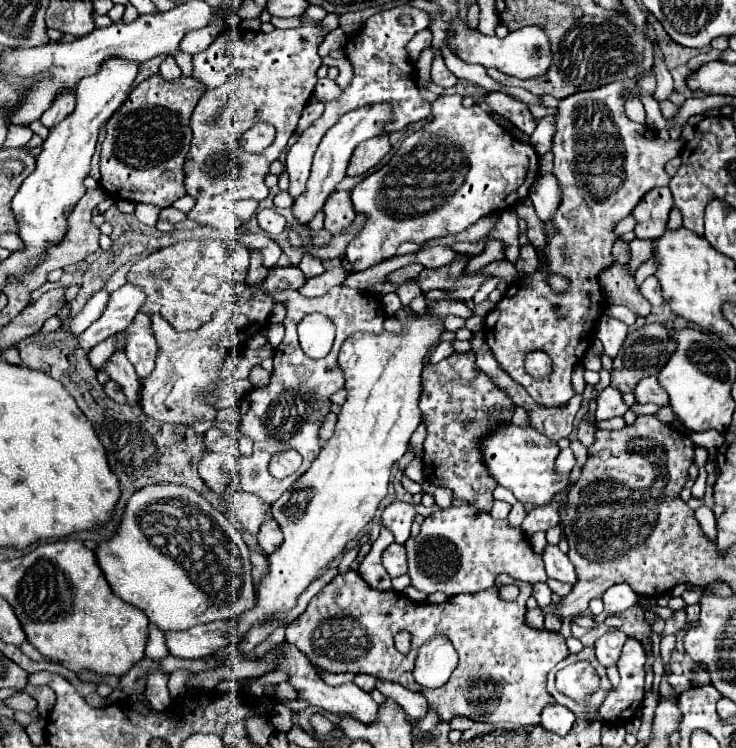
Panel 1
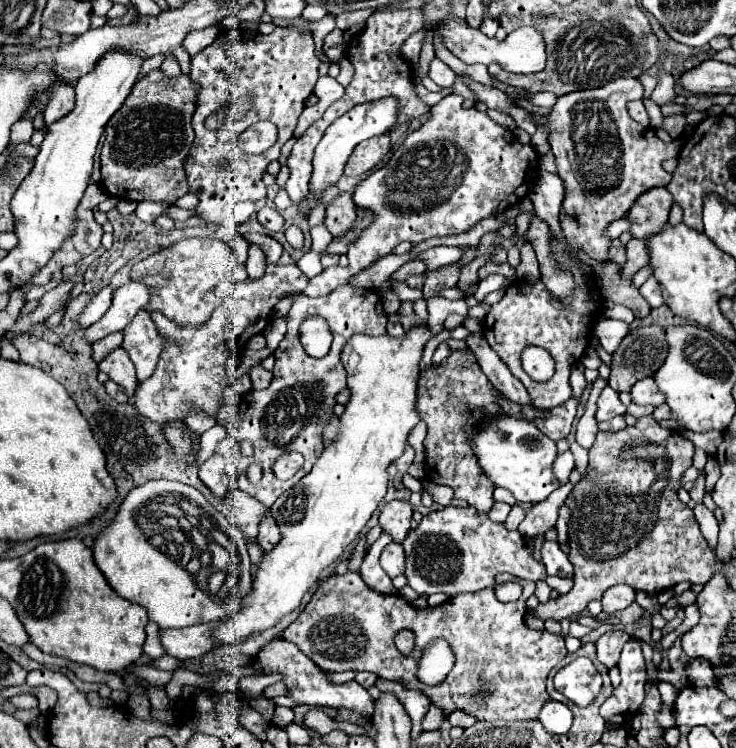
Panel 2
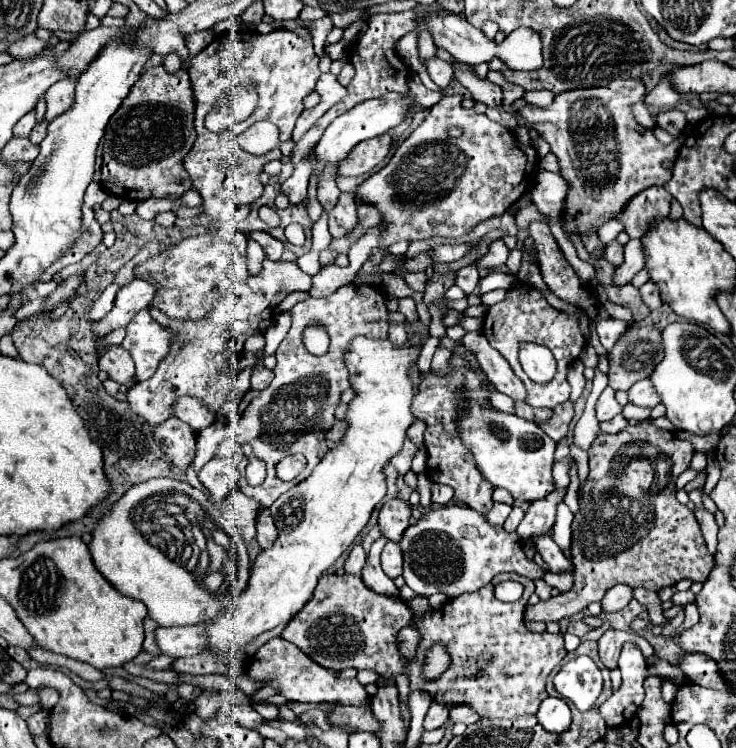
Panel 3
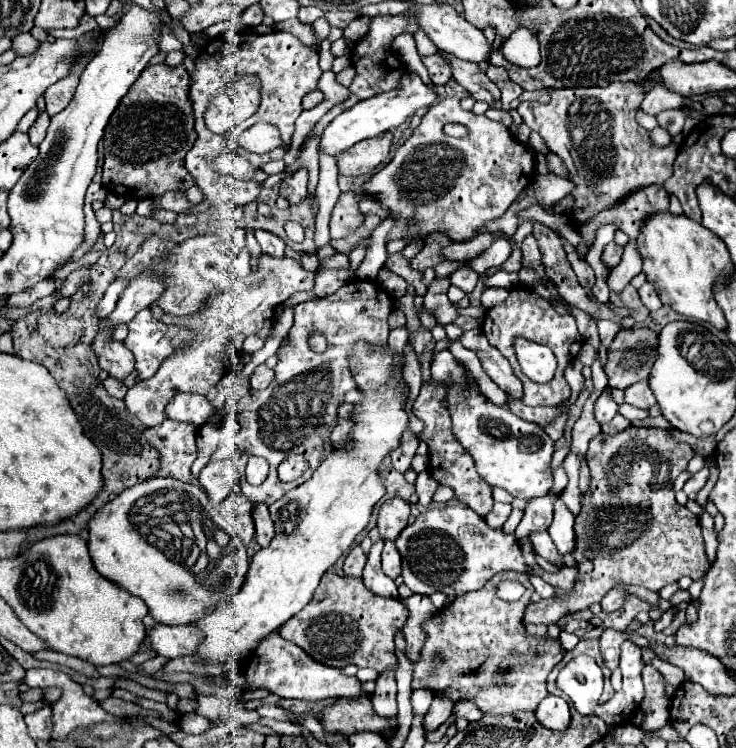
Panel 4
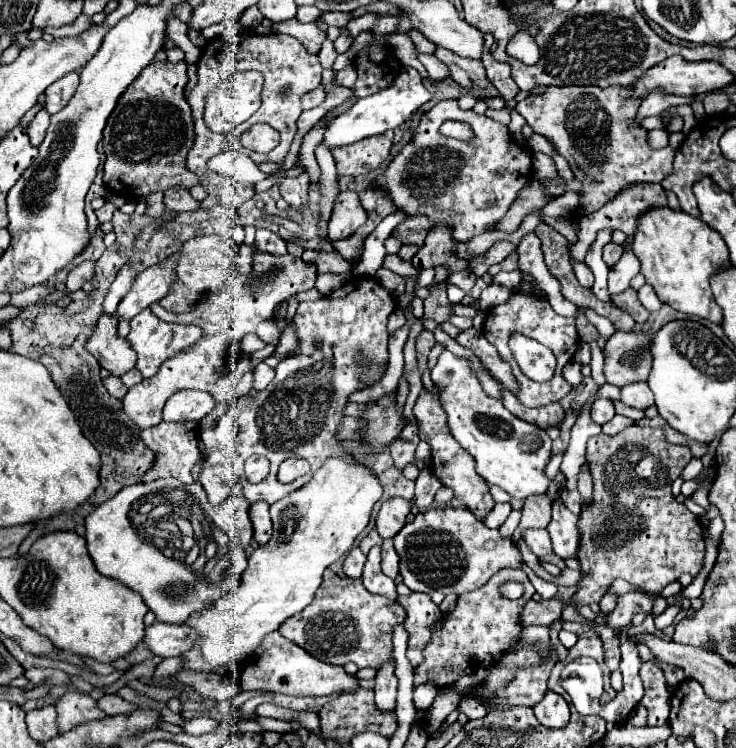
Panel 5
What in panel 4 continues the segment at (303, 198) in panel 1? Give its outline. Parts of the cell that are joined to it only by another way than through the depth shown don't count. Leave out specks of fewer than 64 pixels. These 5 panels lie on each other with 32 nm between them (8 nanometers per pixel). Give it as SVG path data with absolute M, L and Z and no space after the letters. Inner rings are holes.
M412 70L406 72L406 76L402 78L402 88L398 90L390 90L390 92L384 92L382 96L374 96L370 100L362 100L362 104L356 104L354 108L342 112L338 118L334 118L330 122L330 126L324 130L322 138L320 138L320 146L318 150L330 154L332 158L336 158L338 154L346 152L348 148L352 148L356 142L360 140L366 140L366 138L374 138L374 136L380 136L388 130L394 130L398 128L408 116L412 116L416 110L420 108L426 108L430 104L434 104L436 100L436 92L430 92L430 88L426 88L420 80L420 76Z

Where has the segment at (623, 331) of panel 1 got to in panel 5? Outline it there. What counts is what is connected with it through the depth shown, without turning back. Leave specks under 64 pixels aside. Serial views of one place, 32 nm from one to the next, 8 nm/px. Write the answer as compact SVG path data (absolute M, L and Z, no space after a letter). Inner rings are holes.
M584 310L584 314L586 314L586 318L598 328L598 332L600 332L600 336L604 336L606 340L616 332L616 328L614 328L614 324L608 320L608 318L602 318L602 316L598 316L596 312L592 312L592 310Z

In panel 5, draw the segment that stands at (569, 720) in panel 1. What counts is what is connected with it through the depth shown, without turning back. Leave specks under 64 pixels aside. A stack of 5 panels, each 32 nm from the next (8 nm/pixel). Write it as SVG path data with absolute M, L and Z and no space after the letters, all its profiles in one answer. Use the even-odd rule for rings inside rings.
M550 690L546 692L546 698L542 698L540 704L534 706L534 714L546 728L564 728L570 720L568 702Z

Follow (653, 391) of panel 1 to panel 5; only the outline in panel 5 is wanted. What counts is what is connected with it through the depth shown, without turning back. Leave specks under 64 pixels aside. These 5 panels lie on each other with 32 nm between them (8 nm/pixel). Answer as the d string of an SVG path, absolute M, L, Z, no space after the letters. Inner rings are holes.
M636 382L636 384L628 384L626 388L622 388L622 402L640 410L646 410L648 406L654 404L654 394L650 392L646 382Z

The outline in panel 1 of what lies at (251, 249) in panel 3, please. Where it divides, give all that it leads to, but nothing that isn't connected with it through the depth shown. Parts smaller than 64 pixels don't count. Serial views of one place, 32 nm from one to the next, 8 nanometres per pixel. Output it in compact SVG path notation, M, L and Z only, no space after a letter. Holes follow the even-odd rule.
M250 254L250 272L246 276L246 282L264 282L268 276L268 270L262 270L258 254Z

